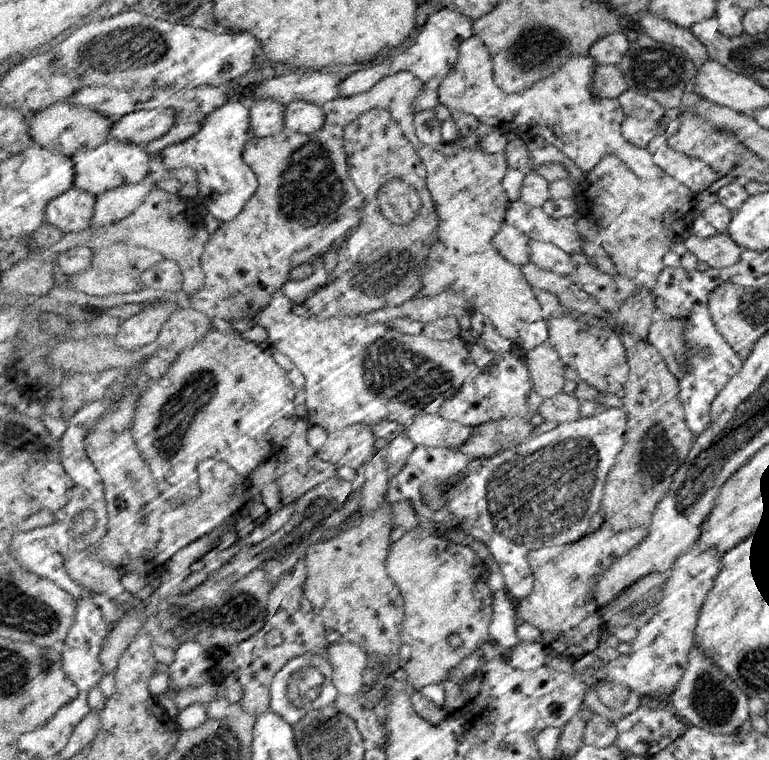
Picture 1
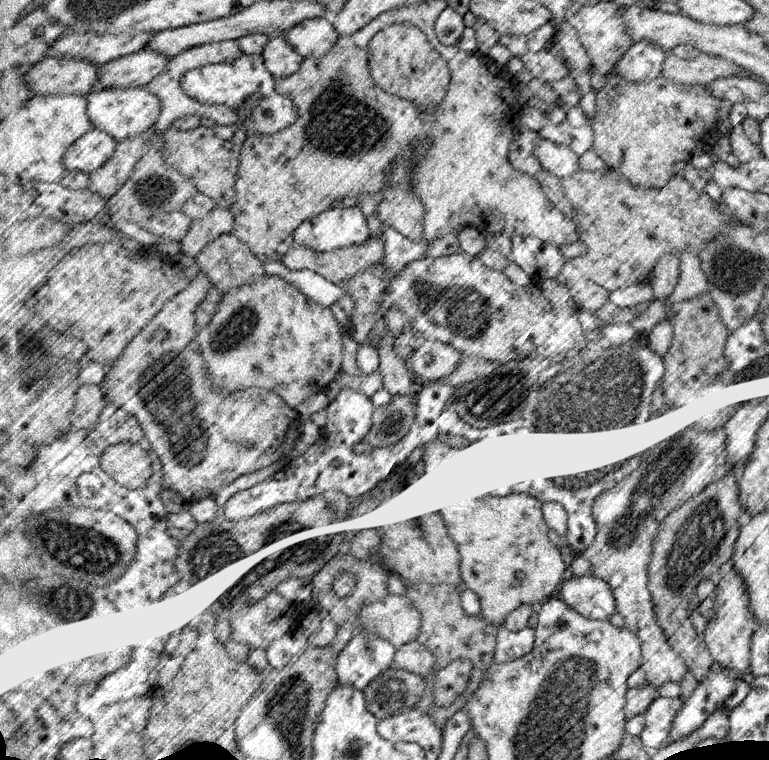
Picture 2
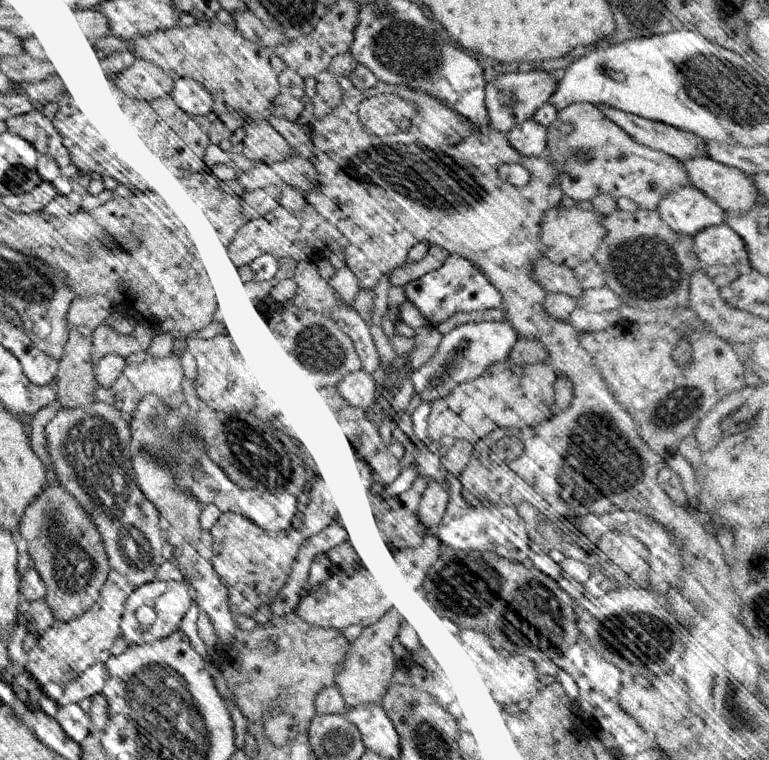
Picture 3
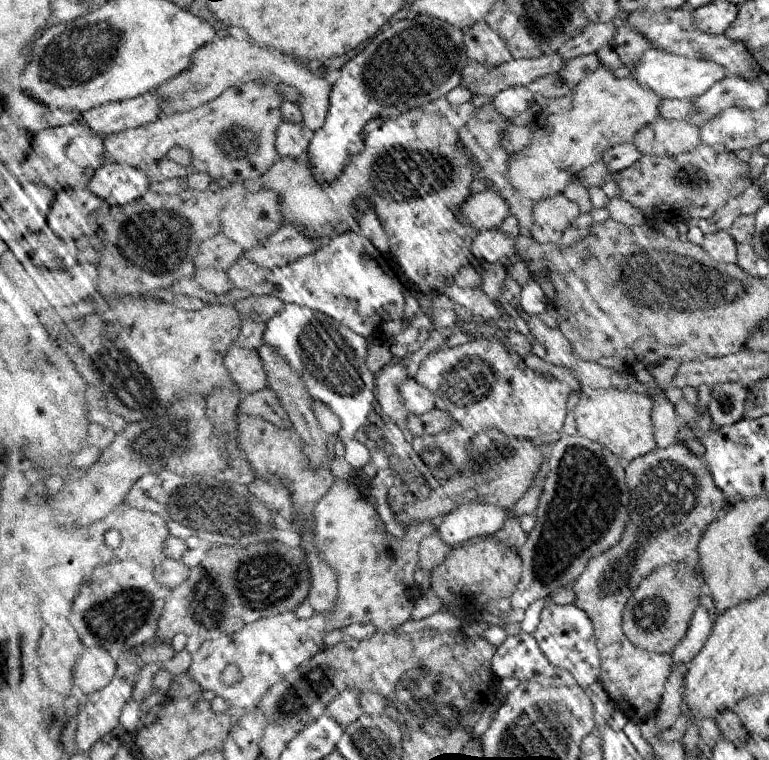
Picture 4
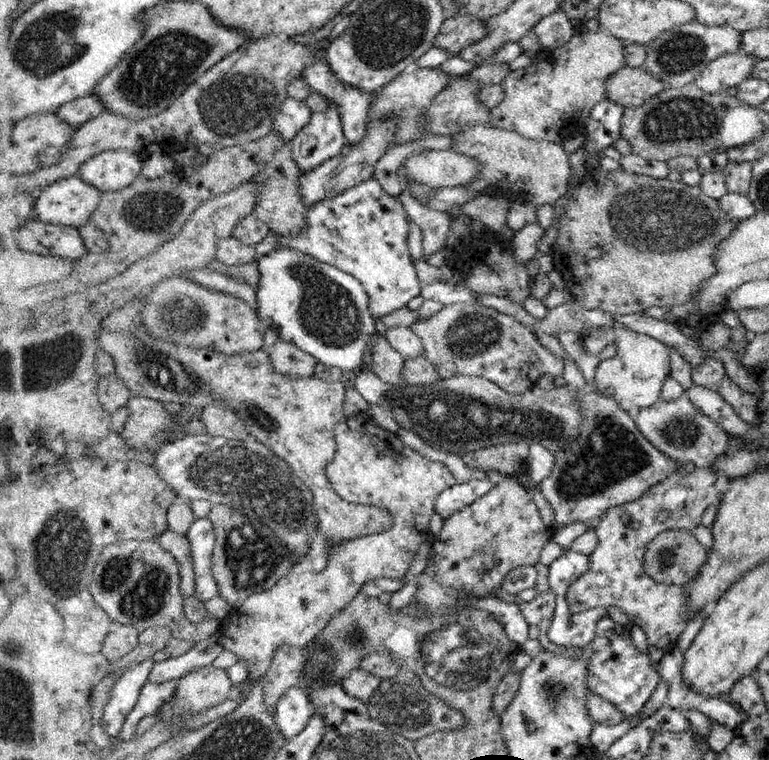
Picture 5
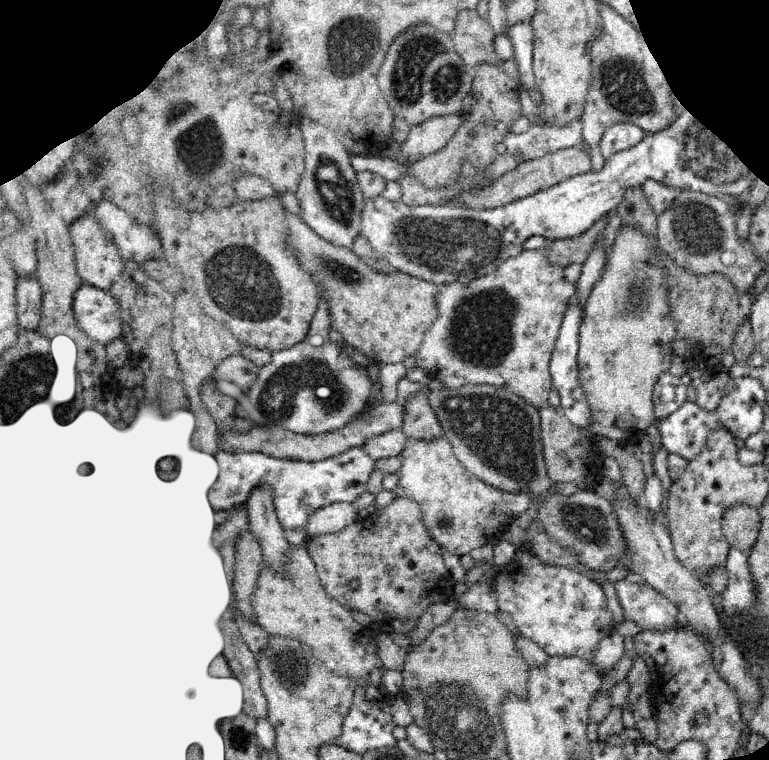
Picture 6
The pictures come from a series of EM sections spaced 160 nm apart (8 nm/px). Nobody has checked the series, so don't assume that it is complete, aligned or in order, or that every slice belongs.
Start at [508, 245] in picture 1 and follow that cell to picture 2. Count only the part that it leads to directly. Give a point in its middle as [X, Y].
[522, 149]

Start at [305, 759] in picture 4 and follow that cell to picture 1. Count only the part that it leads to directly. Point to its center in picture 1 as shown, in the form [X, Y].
[306, 684]

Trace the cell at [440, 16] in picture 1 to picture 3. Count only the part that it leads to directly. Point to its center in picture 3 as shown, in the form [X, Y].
[392, 39]

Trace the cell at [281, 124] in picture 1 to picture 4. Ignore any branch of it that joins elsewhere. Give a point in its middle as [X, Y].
[295, 139]

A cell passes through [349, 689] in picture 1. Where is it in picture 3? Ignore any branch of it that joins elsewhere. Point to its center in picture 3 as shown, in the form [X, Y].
[368, 668]

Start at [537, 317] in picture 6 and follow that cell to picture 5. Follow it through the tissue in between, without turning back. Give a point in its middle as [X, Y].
[372, 467]

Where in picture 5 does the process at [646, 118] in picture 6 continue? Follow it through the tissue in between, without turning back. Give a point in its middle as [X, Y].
[237, 751]

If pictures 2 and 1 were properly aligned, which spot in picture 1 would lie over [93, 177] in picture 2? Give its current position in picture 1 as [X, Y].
[64, 244]

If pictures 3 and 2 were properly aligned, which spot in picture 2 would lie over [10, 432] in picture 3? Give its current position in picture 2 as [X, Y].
[767, 444]

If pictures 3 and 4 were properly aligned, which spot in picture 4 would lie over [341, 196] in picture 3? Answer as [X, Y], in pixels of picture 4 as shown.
[466, 214]

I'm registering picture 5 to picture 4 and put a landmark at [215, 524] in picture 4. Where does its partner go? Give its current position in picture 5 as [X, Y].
[225, 490]

